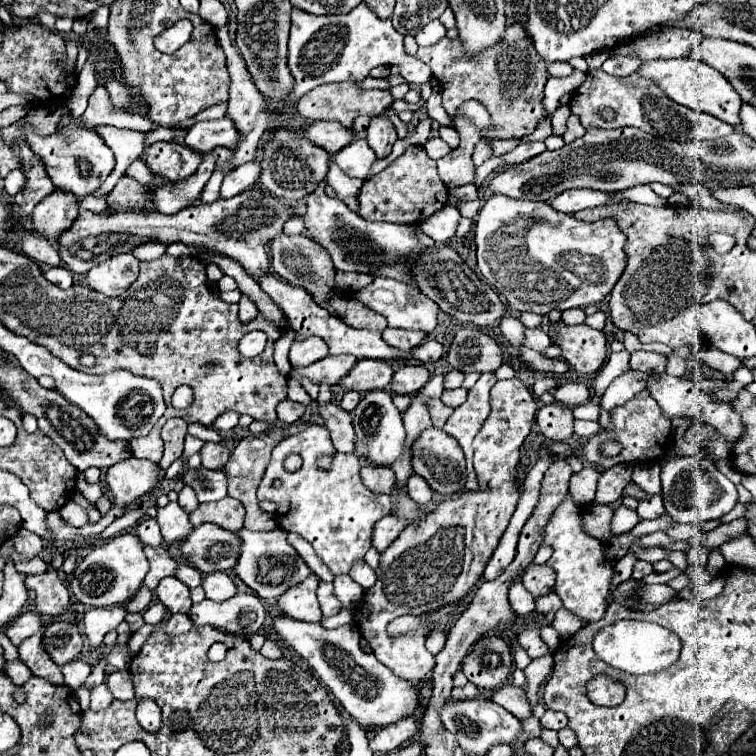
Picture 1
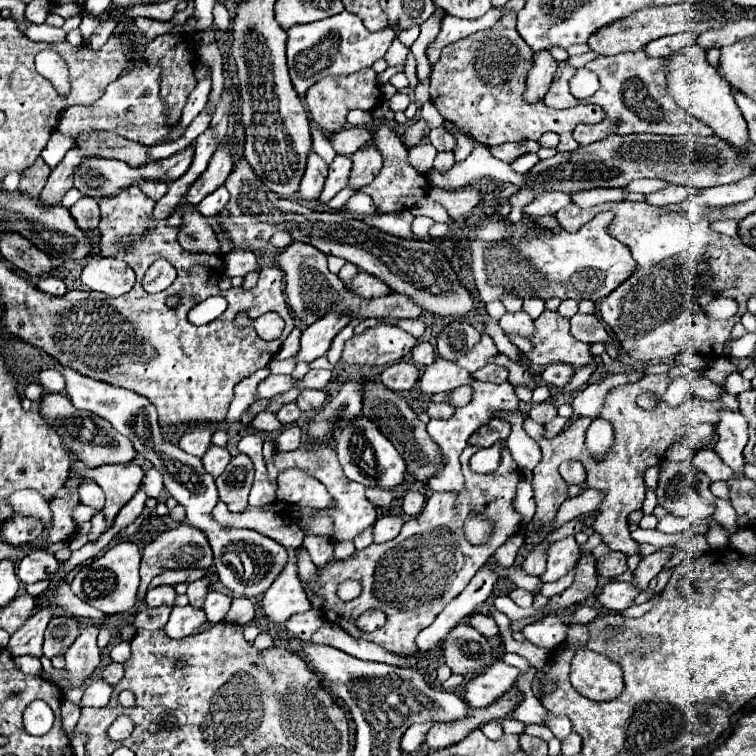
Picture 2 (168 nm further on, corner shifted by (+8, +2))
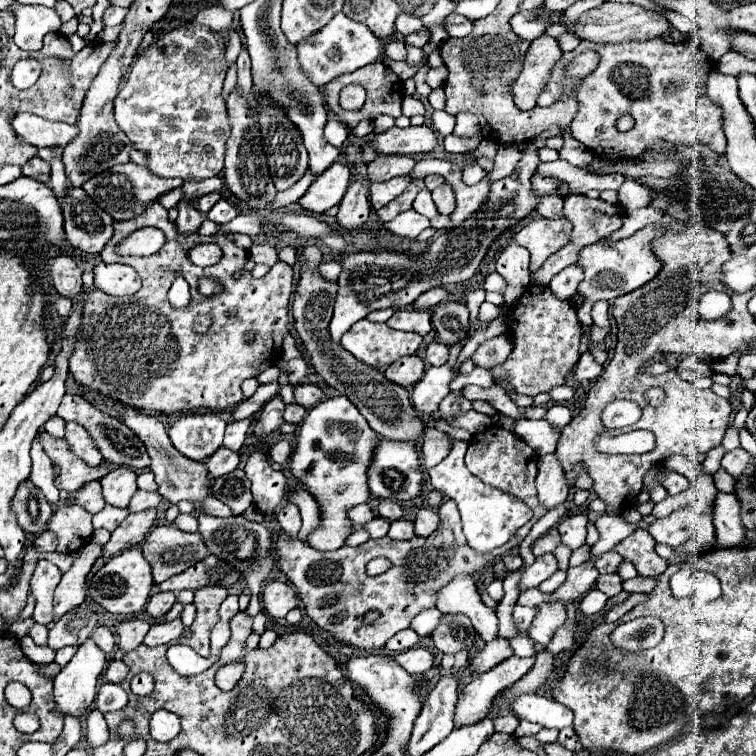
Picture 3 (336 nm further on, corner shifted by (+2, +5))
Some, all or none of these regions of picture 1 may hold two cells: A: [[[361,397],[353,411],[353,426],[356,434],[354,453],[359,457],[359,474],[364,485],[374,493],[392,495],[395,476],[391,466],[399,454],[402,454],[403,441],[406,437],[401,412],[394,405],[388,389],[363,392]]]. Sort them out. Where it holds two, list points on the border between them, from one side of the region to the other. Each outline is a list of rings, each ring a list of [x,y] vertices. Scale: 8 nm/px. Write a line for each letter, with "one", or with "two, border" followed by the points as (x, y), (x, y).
A: two, border (359, 458), (365, 456), (372, 463), (390, 466)

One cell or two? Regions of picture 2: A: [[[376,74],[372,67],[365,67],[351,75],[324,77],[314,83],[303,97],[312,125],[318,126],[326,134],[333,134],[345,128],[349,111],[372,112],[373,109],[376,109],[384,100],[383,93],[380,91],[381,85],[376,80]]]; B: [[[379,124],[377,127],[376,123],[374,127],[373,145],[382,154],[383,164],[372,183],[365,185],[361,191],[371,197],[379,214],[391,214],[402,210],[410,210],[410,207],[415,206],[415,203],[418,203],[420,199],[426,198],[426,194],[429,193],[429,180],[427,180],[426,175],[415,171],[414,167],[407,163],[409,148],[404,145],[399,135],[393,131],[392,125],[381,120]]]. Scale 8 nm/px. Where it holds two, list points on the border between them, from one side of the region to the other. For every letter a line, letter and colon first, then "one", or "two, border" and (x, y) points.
A: one
B: one

